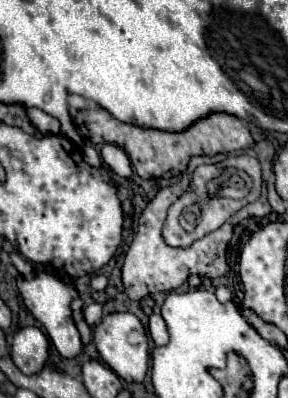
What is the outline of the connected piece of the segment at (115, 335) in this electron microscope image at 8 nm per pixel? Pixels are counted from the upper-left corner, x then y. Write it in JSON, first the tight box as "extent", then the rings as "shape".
{"extent":[93,312,149,382],"shape":[[[131,312],[107,314],[93,330],[93,342],[101,360],[127,382],[141,382],[149,368],[149,336],[143,322]]]}

